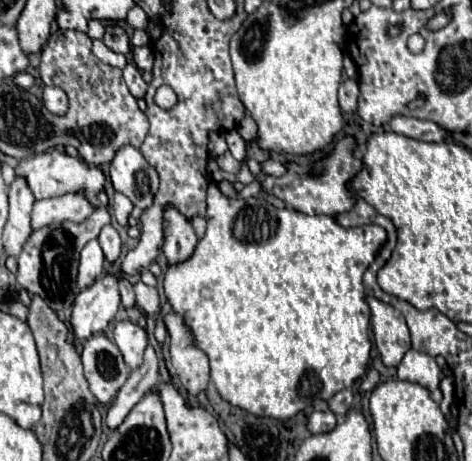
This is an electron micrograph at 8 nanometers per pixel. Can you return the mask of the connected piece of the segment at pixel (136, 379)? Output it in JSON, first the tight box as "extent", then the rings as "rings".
{"extent":[107,343,161,429],"rings":[[[149,343],[147,349],[145,349],[145,361],[139,369],[135,369],[127,383],[123,385],[123,389],[117,393],[115,397],[115,403],[113,407],[109,409],[109,415],[107,415],[107,425],[109,429],[115,429],[123,423],[123,419],[127,417],[127,413],[135,407],[135,403],[151,389],[155,387],[157,383],[161,381],[161,375],[159,375],[159,361],[157,361],[157,355],[155,355],[155,349],[153,345]]]}

